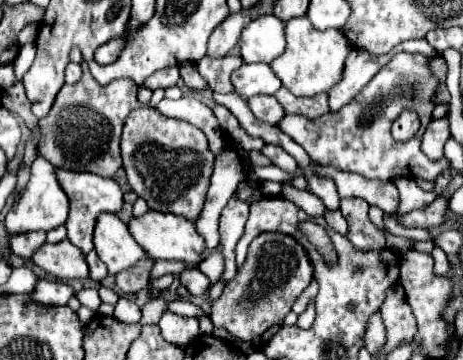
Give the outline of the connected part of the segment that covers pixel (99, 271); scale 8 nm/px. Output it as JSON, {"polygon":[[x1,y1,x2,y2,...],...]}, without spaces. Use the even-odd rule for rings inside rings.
{"polygon":[[91,250,91,252,87,254,87,264,89,264,89,278,101,282,101,280,107,276,107,268,105,268,105,264,99,260,99,256,95,254,95,250]]}

